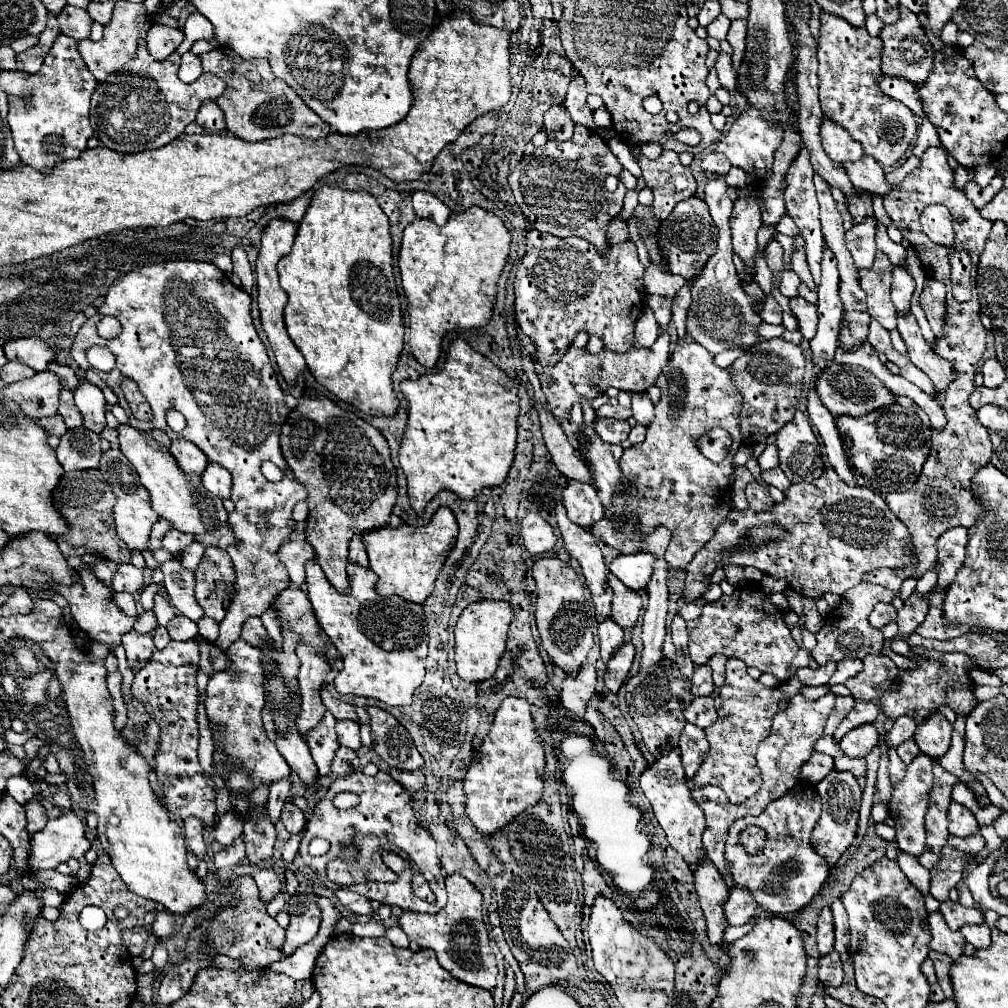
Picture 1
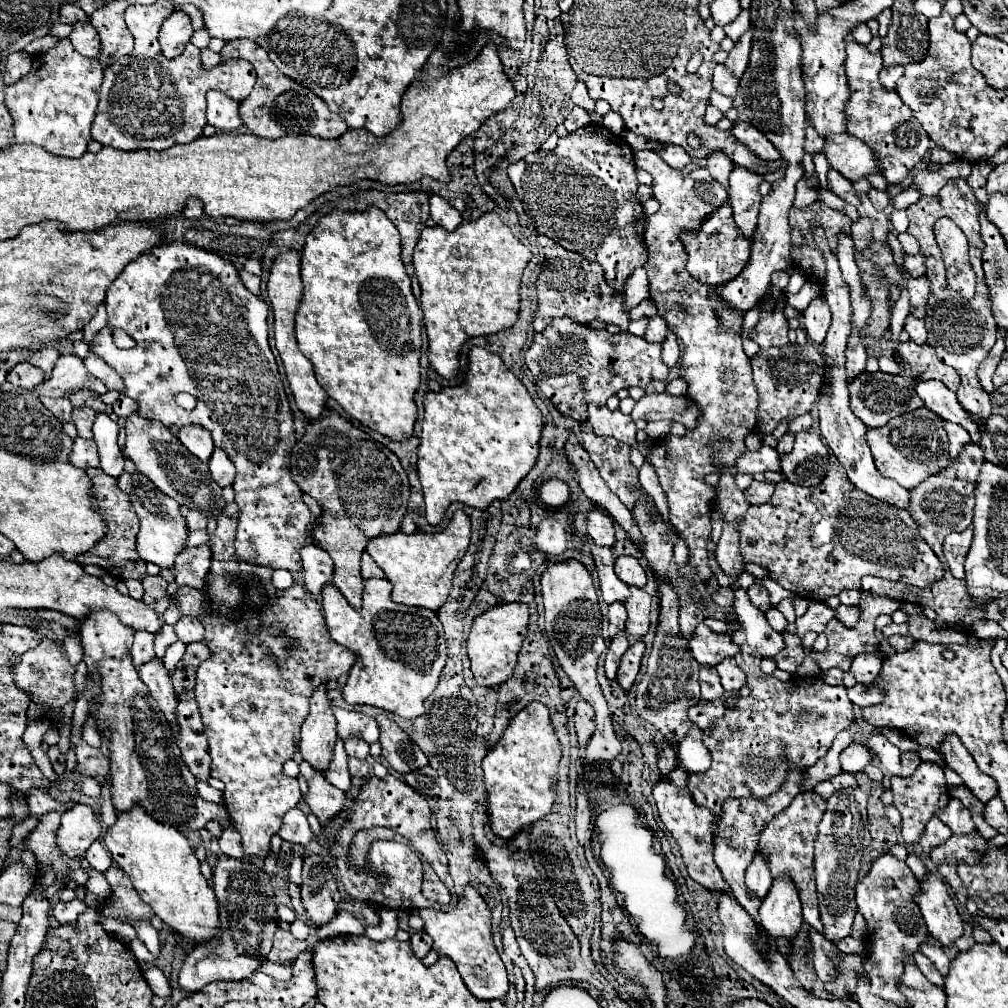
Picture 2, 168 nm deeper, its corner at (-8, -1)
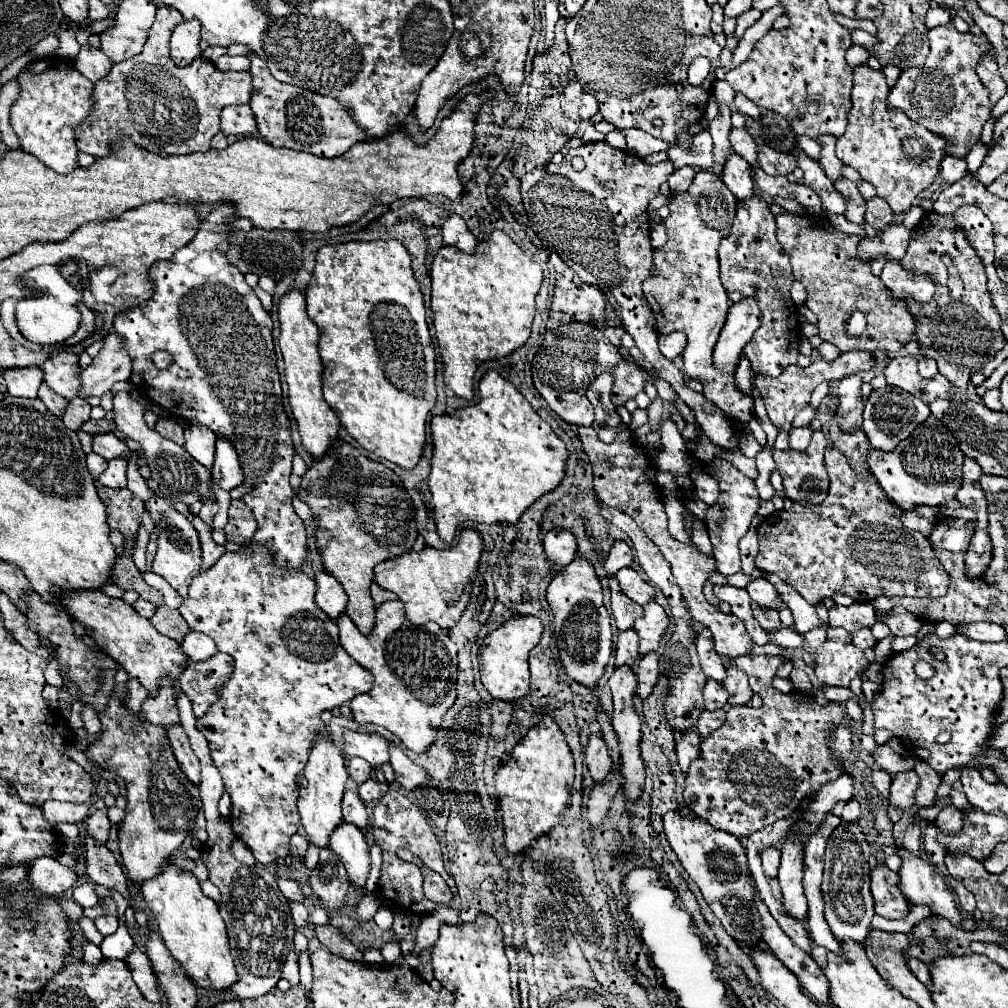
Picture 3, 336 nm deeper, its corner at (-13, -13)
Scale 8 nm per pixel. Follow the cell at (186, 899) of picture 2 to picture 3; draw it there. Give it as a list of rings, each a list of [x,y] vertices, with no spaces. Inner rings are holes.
[[[167,860],[163,874],[159,874],[159,878],[149,878],[143,882],[139,890],[145,906],[153,914],[151,918],[157,922],[165,946],[191,980],[209,990],[227,990],[231,984],[235,984],[237,974],[229,952],[225,922],[219,914],[217,902],[201,892],[199,880],[193,874],[179,870],[173,862]]]

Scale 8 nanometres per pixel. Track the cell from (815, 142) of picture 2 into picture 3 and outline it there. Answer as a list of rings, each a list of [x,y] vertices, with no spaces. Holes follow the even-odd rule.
[[[759,144],[759,166],[767,172],[767,174],[775,174],[775,176],[792,173],[797,167],[797,158],[791,153],[775,152],[773,148]]]

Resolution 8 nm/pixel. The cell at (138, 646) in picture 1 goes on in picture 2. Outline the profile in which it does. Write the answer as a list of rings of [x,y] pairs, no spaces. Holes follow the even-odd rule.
[[[154,658],[146,666],[142,666],[140,668],[140,680],[150,688],[152,698],[158,702],[158,706],[164,712],[166,720],[170,722],[172,730],[178,732],[178,720],[176,720],[176,704],[178,704],[178,698],[176,698],[172,680],[168,678],[166,668],[162,666],[162,662],[158,662]]]

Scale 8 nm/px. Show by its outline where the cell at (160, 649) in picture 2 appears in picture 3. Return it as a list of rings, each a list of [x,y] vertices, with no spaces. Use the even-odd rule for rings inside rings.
[[[163,678],[163,690],[159,690],[159,694],[155,694],[155,698],[151,698],[151,694],[149,694],[149,698],[141,706],[141,712],[153,724],[169,726],[173,722],[179,722],[175,696],[173,696],[173,682],[167,682],[167,678]]]

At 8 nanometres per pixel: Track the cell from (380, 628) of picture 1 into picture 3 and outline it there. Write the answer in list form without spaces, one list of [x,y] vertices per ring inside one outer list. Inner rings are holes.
[[[387,600],[377,606],[377,622],[369,636],[363,636],[357,626],[351,622],[347,614],[341,614],[337,618],[339,626],[339,640],[345,652],[357,660],[363,668],[367,668],[373,674],[373,688],[367,694],[359,694],[355,700],[349,702],[353,718],[359,724],[379,724],[393,734],[397,734],[403,744],[415,752],[425,752],[427,746],[435,740],[435,730],[441,726],[441,718],[455,702],[455,682],[457,682],[457,648],[451,642],[447,630],[443,630],[439,624],[431,622],[425,626],[411,624],[403,614],[403,604],[399,600]]]

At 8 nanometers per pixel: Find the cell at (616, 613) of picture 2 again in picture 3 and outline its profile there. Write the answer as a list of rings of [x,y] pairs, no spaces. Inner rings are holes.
[[[633,628],[619,632],[617,644],[615,644],[615,666],[621,666],[621,664],[633,666],[637,658],[639,658],[639,638],[633,632]]]

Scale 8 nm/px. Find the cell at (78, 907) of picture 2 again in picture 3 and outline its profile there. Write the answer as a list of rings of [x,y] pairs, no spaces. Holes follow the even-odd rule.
[[[89,940],[81,942],[81,950],[83,950],[83,960],[89,962],[89,964],[97,964],[99,960],[103,960],[101,950],[93,942],[89,942]]]

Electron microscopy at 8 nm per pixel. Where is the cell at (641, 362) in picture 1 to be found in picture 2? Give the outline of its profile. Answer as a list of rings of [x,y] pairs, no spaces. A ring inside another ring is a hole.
[[[564,316],[554,318],[544,332],[534,336],[532,346],[526,352],[526,366],[542,394],[564,416],[582,422],[584,408],[590,402],[606,404],[606,400],[622,388],[644,388],[650,380],[666,380],[668,368],[664,366],[660,352],[660,344],[650,344],[640,336],[592,330],[588,324],[572,322],[572,318]]]

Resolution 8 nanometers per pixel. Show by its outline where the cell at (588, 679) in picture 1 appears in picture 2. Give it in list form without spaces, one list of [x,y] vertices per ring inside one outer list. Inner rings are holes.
[[[580,700],[576,706],[576,714],[574,714],[574,722],[576,722],[576,734],[578,734],[578,742],[582,746],[586,746],[586,742],[590,740],[590,736],[596,730],[596,722],[594,722],[594,708],[586,702]]]

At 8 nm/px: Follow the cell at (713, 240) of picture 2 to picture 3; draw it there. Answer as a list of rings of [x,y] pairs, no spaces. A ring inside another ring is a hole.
[[[759,194],[738,202],[731,234],[719,244],[719,266],[721,282],[729,300],[739,302],[741,298],[753,296],[761,308],[761,325],[743,350],[751,360],[751,370],[757,374],[779,376],[779,372],[789,364],[797,362],[801,328],[797,324],[799,312],[789,296],[791,282],[795,280],[791,264],[775,238],[775,216]]]

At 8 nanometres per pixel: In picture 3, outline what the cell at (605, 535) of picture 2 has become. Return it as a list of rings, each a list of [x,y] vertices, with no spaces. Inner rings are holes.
[[[615,540],[611,550],[609,550],[609,556],[605,560],[605,570],[609,576],[613,576],[617,570],[625,568],[625,566],[631,566],[633,562],[633,552],[631,548],[623,542],[623,540]]]

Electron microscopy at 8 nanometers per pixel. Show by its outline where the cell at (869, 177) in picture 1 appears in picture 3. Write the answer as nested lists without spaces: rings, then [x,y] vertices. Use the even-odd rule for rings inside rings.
[[[823,134],[823,136],[819,138],[819,144],[821,144],[821,148],[823,148],[819,164],[821,164],[821,168],[825,170],[825,174],[827,174],[827,178],[829,178],[831,182],[837,182],[837,180],[843,178],[841,170],[843,170],[843,166],[845,166],[845,164],[839,162],[839,158],[835,156],[835,140],[837,140],[837,138],[831,138],[831,134]]]

